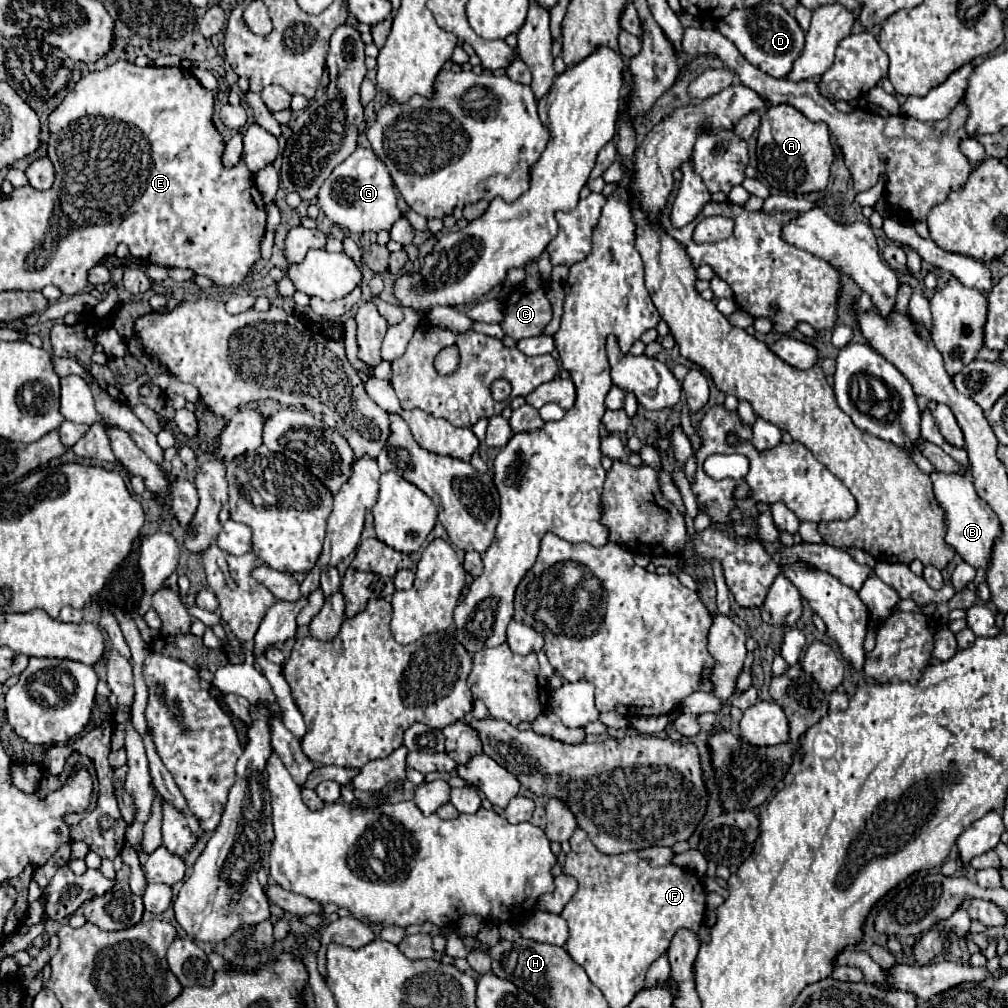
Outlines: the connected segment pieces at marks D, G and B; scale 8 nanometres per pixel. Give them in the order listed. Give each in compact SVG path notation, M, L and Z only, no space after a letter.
M761 3L747 11L731 11L731 15L717 21L717 29L739 49L739 53L759 67L763 73L785 79L805 47L805 33L795 17L791 17L779 3Z
M357 147L355 153L351 153L341 165L333 169L319 189L317 205L345 233L391 231L393 223L401 217L393 179L385 163L373 153L373 149L367 147Z
M933 471L931 481L933 481L935 499L941 505L941 509L945 511L945 523L947 523L945 541L975 569L987 567L989 559L991 559L993 541L1001 535L1001 525L999 525L997 515L991 511L991 507L987 503L983 503L983 499L979 499L979 495L971 483L971 477L965 477L959 473Z

